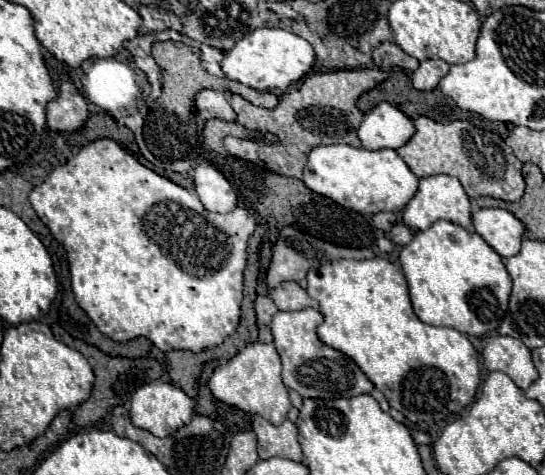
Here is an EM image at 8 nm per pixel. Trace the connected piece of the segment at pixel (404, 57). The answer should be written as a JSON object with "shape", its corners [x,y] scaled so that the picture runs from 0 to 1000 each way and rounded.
{"shape":[[[706,88],[706,93],[695,93],[688,105],[684,105],[684,126],[695,143],[703,139],[732,139],[747,152],[758,152],[765,147],[769,139],[769,126],[761,126],[758,118],[743,114],[728,93],[721,88]]]}

